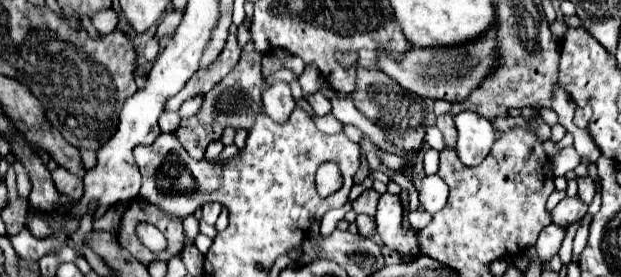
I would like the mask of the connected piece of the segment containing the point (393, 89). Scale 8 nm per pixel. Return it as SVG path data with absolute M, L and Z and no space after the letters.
M362 67L356 73L356 91L352 93L352 101L362 115L366 115L372 123L376 123L386 133L386 139L392 141L392 145L406 151L404 155L406 165L400 169L400 173L410 177L414 173L418 149L426 135L426 101L402 89L386 73L376 71L376 69L362 69Z

